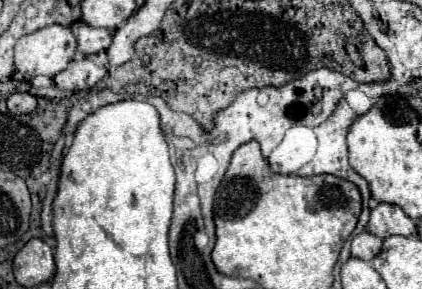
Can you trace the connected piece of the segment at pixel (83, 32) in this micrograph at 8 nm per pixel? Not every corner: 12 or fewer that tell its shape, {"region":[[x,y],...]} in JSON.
{"region":[[106,28],[78,30],[78,52],[98,54],[112,42]]}

